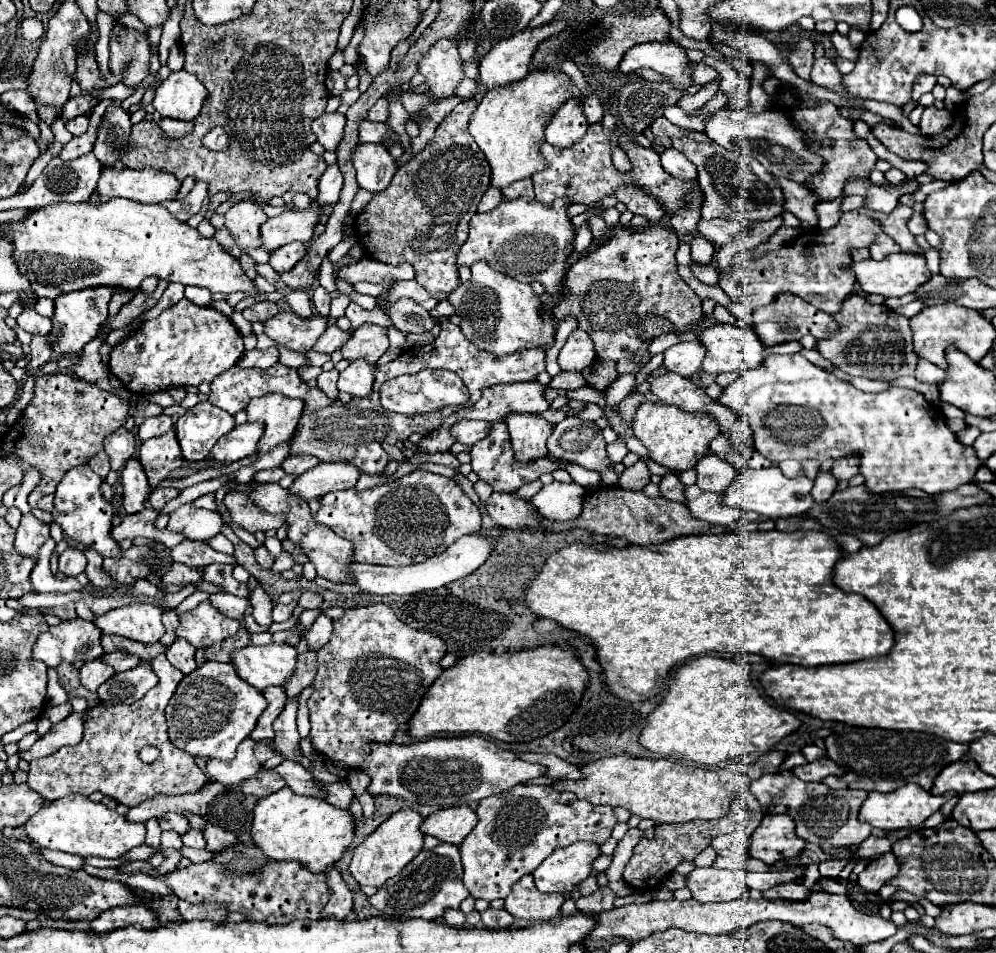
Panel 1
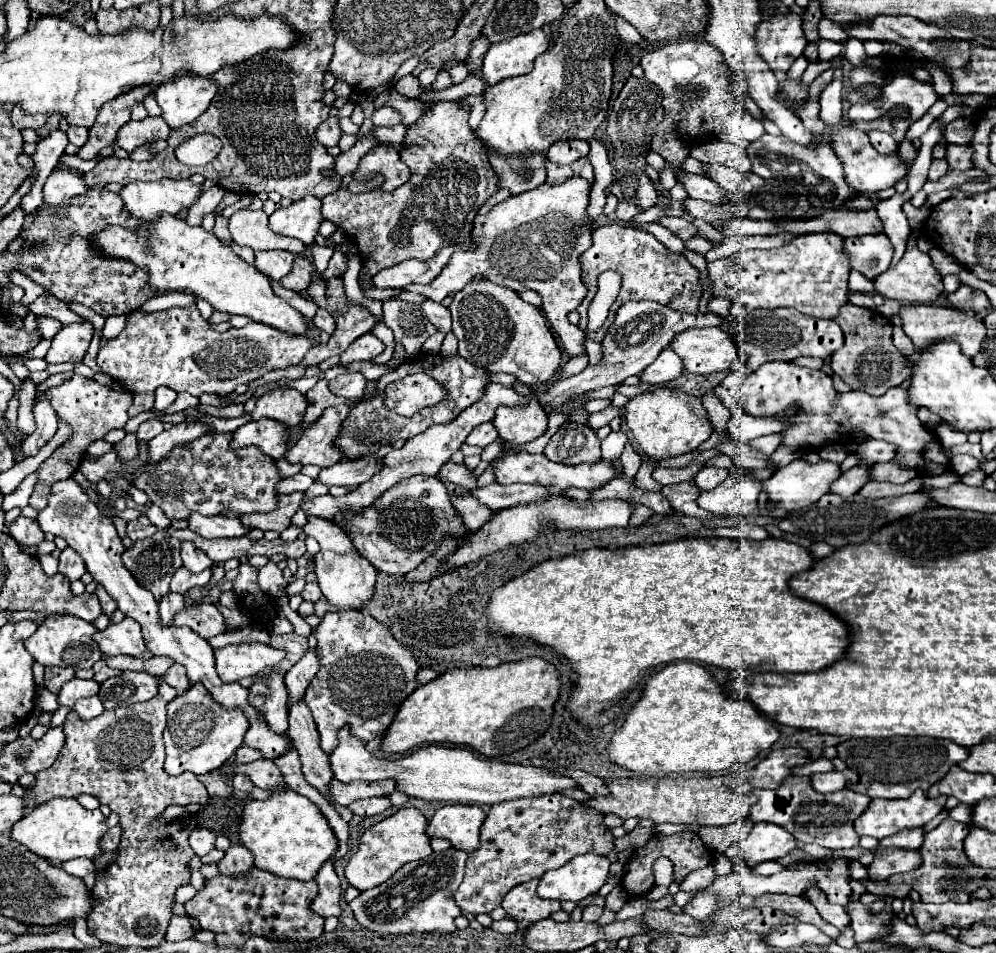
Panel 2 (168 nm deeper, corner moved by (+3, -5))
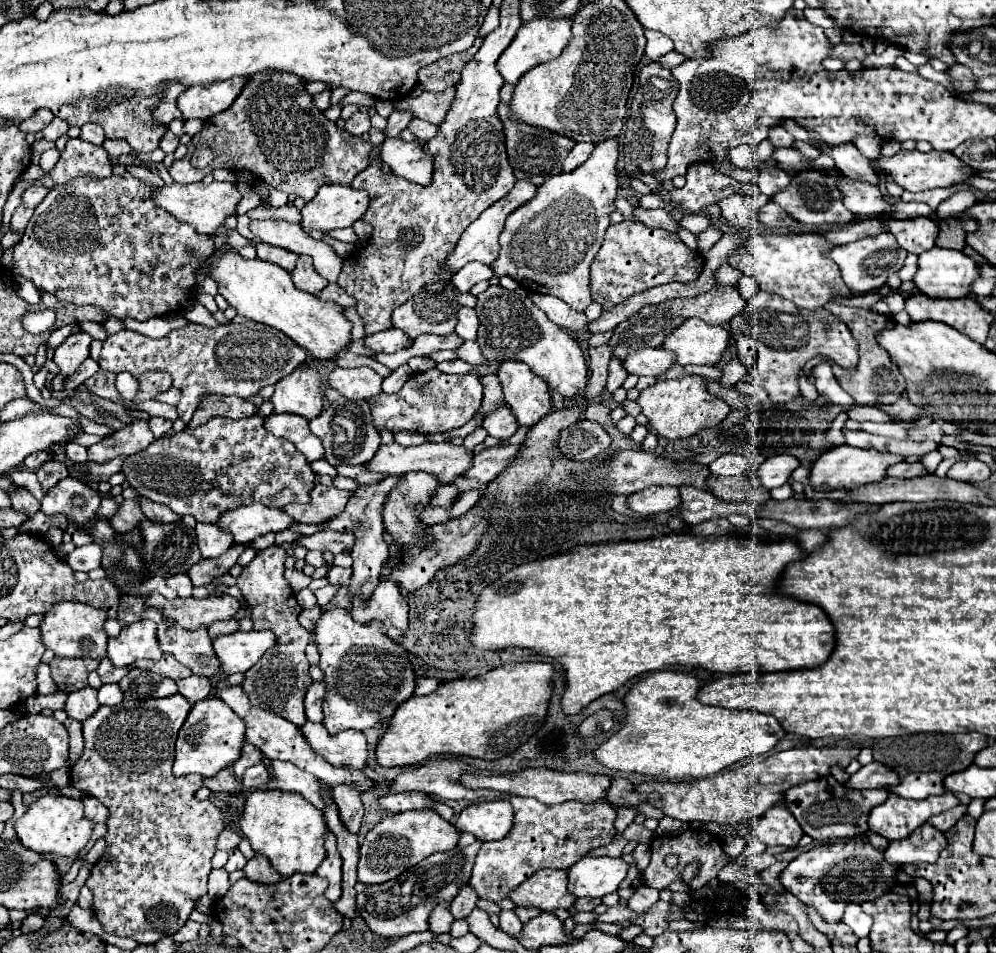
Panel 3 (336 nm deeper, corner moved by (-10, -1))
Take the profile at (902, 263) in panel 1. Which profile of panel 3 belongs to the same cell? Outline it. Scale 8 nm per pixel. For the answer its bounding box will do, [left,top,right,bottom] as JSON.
[914,247,980,299]

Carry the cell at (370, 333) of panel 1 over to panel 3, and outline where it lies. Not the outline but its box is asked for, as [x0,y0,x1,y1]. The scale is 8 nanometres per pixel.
[364,329,412,353]

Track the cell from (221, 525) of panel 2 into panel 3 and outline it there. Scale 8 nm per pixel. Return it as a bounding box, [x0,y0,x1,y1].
[218,503,296,543]

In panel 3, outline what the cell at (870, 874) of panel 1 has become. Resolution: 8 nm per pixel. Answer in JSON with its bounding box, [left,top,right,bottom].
[884,823,946,865]

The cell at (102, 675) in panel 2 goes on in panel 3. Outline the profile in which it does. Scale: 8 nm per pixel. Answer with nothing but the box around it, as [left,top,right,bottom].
[96,659,130,683]

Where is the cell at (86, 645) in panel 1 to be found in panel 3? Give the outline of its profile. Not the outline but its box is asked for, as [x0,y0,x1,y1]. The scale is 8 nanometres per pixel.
[40,601,106,657]

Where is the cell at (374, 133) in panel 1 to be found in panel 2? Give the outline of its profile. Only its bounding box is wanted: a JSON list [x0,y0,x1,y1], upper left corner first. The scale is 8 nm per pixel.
[373,125,407,145]

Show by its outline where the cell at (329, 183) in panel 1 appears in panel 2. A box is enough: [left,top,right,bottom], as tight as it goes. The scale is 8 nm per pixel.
[329,133,379,179]

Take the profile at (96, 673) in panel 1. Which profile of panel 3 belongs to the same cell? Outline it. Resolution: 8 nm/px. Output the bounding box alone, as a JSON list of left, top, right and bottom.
[64,687,100,721]

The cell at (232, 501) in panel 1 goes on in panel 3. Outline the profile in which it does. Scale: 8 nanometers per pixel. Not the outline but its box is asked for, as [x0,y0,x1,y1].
[284,485,352,523]

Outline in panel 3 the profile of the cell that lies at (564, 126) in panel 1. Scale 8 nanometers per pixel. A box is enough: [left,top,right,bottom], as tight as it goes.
[562,143,594,173]

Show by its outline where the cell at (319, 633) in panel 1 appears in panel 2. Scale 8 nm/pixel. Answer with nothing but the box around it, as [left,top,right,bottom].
[285,649,319,701]

